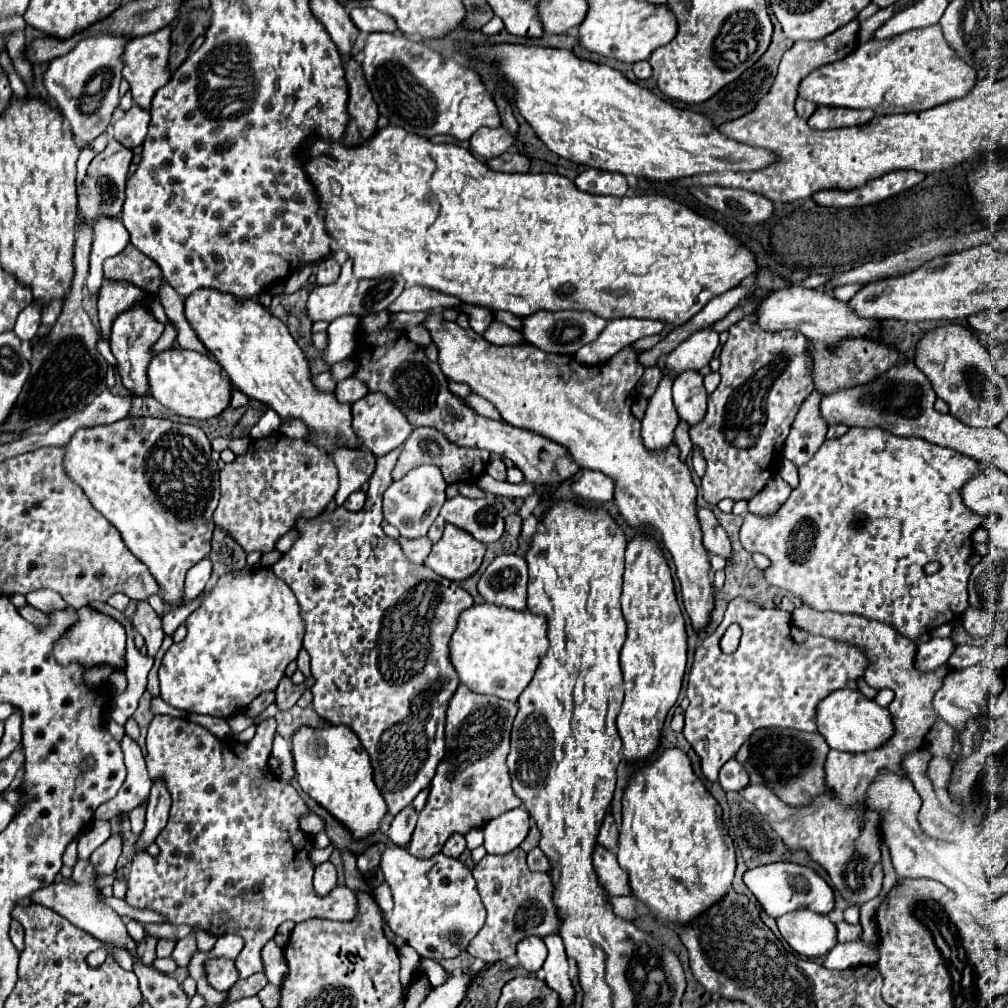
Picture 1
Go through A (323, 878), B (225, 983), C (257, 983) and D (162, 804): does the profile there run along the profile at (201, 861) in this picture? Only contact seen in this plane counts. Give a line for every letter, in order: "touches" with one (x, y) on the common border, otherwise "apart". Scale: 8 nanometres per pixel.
A: touches (313, 886)
B: touches (236, 969)
C: touches (251, 974)
D: touches (170, 805)

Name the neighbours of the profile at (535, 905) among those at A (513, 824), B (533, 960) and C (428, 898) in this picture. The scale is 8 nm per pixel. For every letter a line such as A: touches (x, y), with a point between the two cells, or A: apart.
A: touches (504, 853)
B: touches (524, 937)
C: touches (482, 904)

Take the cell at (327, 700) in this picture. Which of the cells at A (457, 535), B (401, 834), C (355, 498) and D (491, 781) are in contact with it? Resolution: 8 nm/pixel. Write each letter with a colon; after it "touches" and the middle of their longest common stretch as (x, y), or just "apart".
A: touches (438, 573)
B: touches (403, 810)
C: touches (358, 509)
D: touches (444, 736)

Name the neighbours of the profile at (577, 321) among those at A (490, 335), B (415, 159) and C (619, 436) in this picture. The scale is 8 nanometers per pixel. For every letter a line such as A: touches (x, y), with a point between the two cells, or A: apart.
A: touches (524, 337)
B: touches (567, 310)
C: touches (549, 352)

